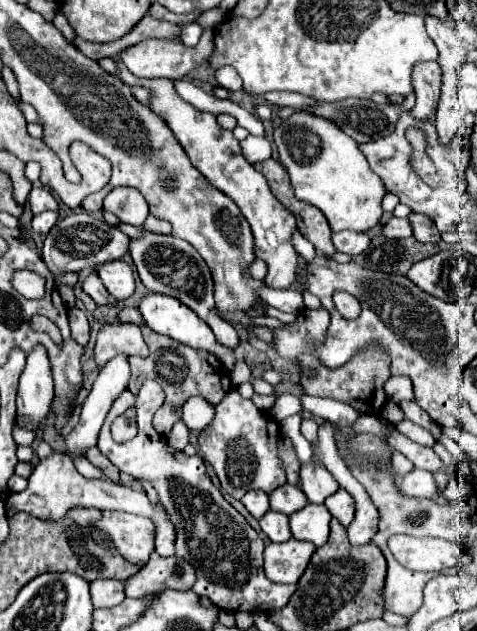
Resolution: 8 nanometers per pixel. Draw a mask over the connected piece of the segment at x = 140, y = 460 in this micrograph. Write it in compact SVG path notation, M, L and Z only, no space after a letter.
M125 390L111 406L111 414L105 420L101 434L99 434L99 444L97 448L125 474L133 476L135 480L149 480L153 484L153 488L157 490L157 496L161 500L161 504L167 508L175 530L177 530L177 540L175 540L175 550L181 558L185 558L195 570L197 570L197 582L193 586L193 592L199 596L207 596L215 606L219 606L221 610L231 610L231 612L271 612L271 610L279 610L281 606L289 604L289 598L295 594L297 584L275 584L271 582L265 572L263 572L263 548L265 542L259 538L259 534L247 524L247 520L221 496L221 492L211 484L207 472L205 472L205 462L199 456L185 456L179 450L173 450L167 440L157 434L151 426L151 422L147 422L147 416L139 418L139 432L137 438L117 444L111 438L109 426L111 422L125 412L129 406L137 404L137 396L131 394L129 390Z

